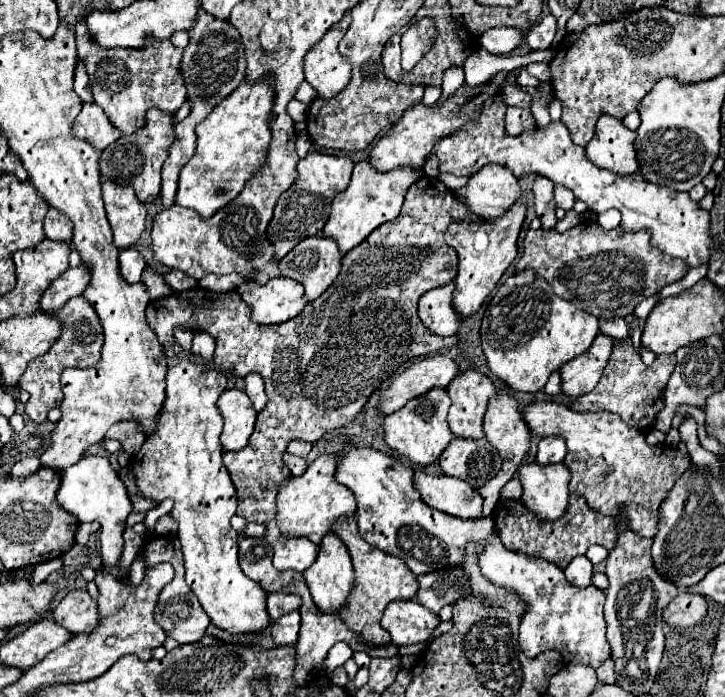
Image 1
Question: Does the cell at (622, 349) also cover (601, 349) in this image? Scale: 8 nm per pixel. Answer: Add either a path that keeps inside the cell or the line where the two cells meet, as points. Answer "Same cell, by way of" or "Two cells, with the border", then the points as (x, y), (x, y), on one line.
Two cells, with the border (575, 398), (586, 395), (592, 391), (592, 388), (597, 386), (611, 356), (614, 340)

